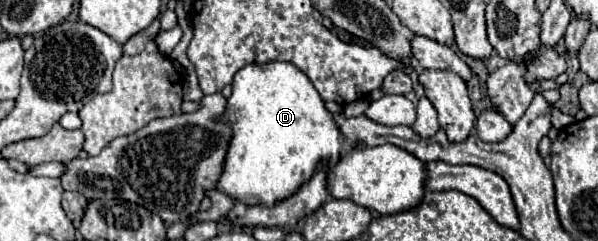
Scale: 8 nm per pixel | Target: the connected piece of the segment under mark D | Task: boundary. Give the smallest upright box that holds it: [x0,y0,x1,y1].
[216,61,340,207]

